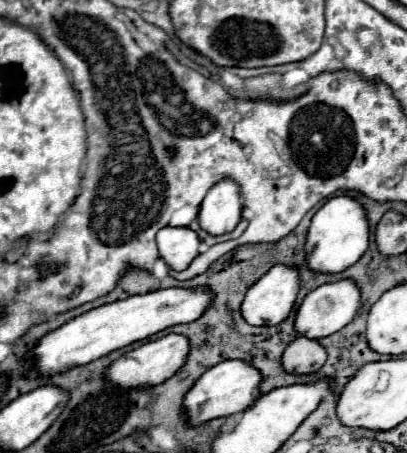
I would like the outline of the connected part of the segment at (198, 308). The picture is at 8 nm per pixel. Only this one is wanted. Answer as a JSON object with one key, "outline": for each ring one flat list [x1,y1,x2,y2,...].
{"outline":[[209,286,197,288,161,288,147,294,135,294,125,300,117,300,95,310,89,310,61,328,49,332,39,340,39,344,27,354,27,358,35,358,35,366,31,368,31,376,39,374,55,374,65,366,89,364,101,356,107,356,113,350,125,348,137,340,145,340,165,328,187,324,197,320,213,302,213,292]]}

